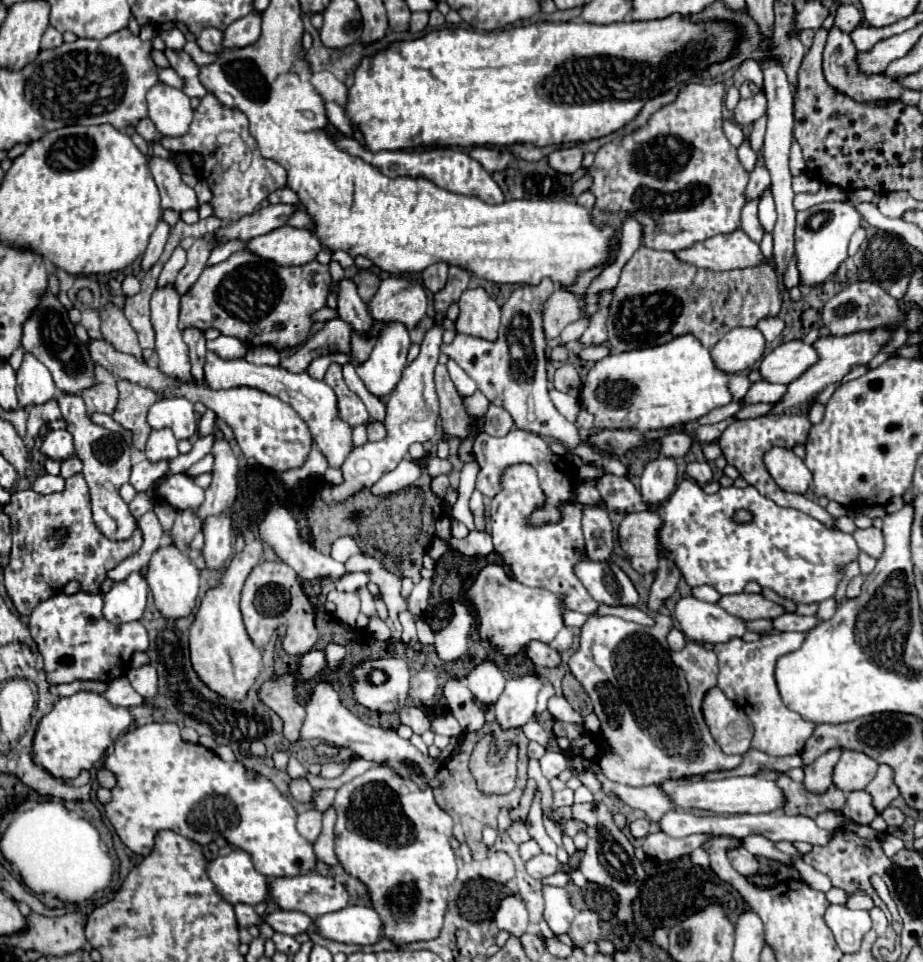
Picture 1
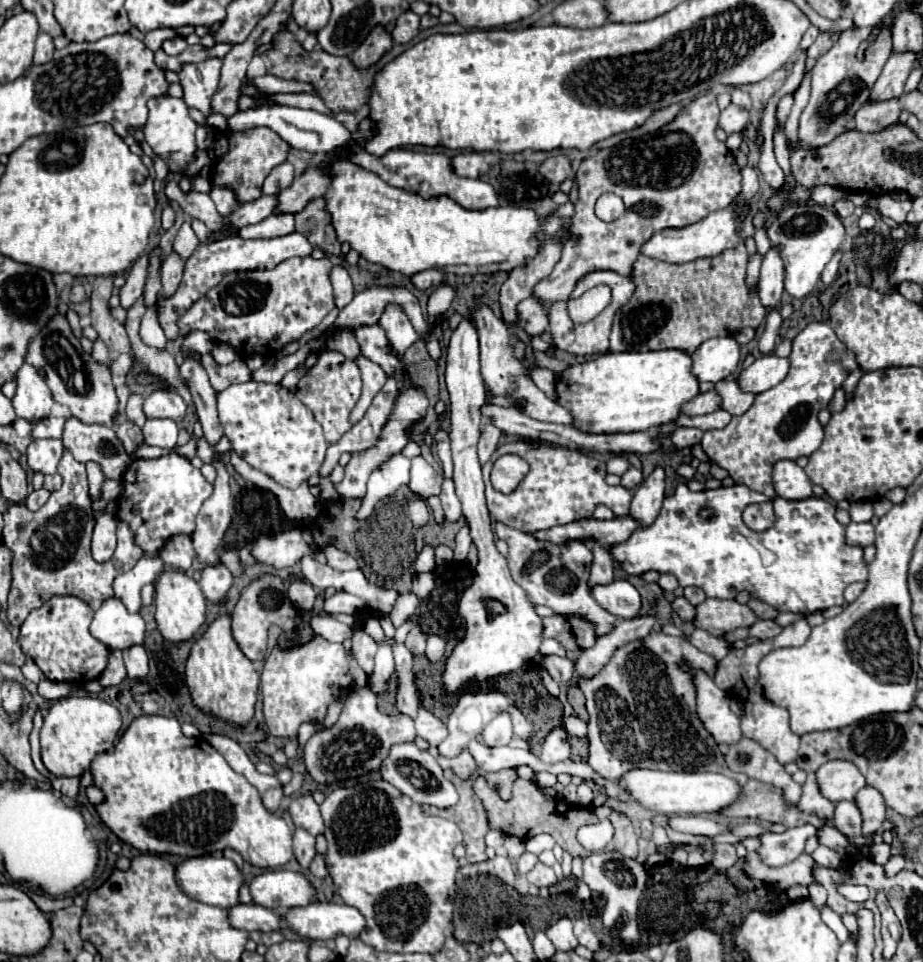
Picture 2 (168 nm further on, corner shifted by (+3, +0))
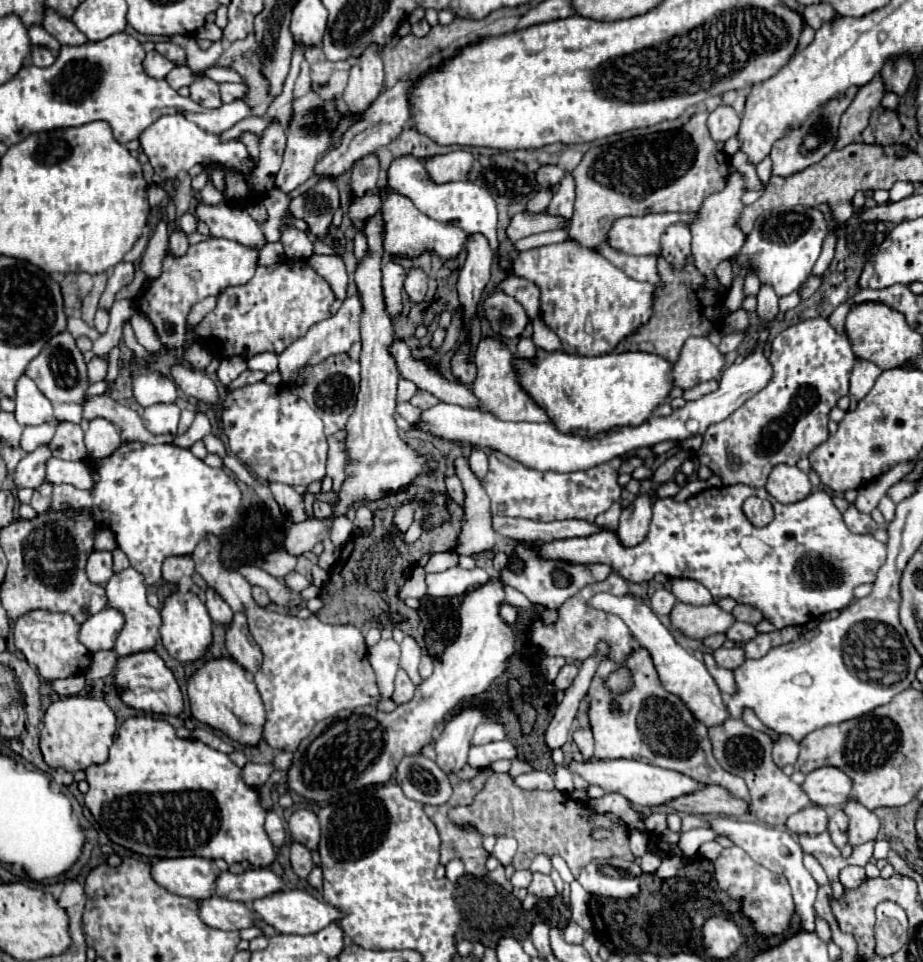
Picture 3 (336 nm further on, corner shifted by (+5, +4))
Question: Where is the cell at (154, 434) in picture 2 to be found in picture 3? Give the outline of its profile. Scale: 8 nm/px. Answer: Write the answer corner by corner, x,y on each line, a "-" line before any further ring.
157,403
151,405
143,411
143,425
147,431
155,433
155,435
165,435
177,433
177,423
179,423
179,407
175,403
165,405
165,403

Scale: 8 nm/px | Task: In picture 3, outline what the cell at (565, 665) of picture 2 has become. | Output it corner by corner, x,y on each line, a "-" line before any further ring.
567,663
567,665
563,665
563,667
561,667
561,671
559,671
559,675
557,675
557,679
555,679
553,683
555,683
555,687
557,687
557,689
565,691
565,689
573,683
575,675
577,675
577,665

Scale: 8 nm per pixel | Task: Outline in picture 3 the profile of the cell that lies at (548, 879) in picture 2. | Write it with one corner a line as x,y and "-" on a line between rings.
533,873
533,881
529,885
529,893
537,895
537,897
555,897
557,889
555,889
555,885
553,885
549,875

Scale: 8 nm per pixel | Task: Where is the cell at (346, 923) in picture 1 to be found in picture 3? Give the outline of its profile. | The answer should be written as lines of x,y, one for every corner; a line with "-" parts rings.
287,889
287,891
273,893
271,897
263,897
259,901
253,901
251,907
257,915
263,917
265,923
275,927
277,933
295,933
295,935
317,933
317,931
325,929
327,925
337,923
345,917
343,909
339,909
335,905
327,905
325,901
319,901
313,895
309,895
307,891
299,891
299,889

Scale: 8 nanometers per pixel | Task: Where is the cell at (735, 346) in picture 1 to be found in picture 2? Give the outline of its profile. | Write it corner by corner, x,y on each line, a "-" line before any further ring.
731,337
709,339
691,355
691,361
691,373
697,377
697,381
717,383
737,371
741,363
741,347

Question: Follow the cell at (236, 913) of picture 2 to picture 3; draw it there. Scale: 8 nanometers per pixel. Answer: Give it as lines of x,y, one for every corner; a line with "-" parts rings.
213,895
201,901
199,917
209,927
223,929
223,931
229,931
229,929
241,931
253,925
253,909
249,905
239,901
229,901
219,895

